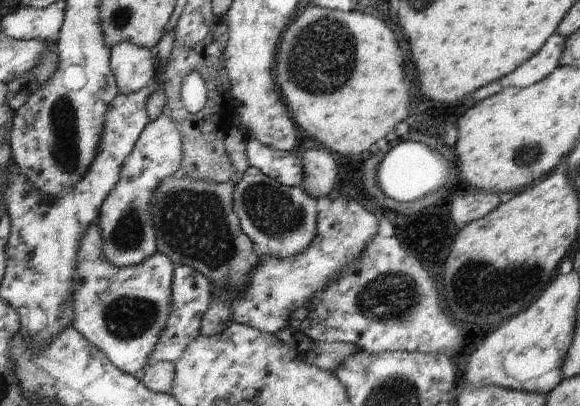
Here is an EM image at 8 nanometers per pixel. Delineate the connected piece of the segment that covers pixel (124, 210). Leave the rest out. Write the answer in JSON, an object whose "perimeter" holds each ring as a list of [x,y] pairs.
{"perimeter":[[[162,113],[157,119],[150,119],[135,142],[133,151],[123,162],[119,179],[115,187],[108,193],[106,200],[101,204],[100,215],[97,217],[102,229],[103,255],[108,262],[117,267],[129,267],[141,263],[146,257],[151,257],[157,252],[156,231],[152,220],[152,199],[158,185],[164,179],[175,175],[180,169],[182,157],[182,135],[179,133],[178,125],[171,119],[171,116]]]}

